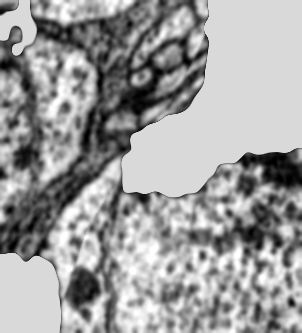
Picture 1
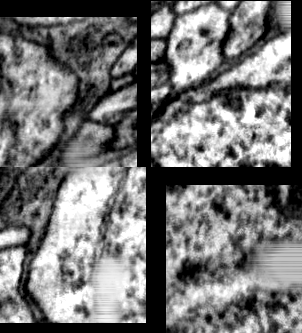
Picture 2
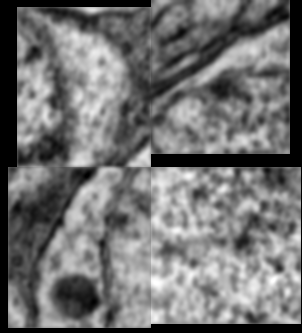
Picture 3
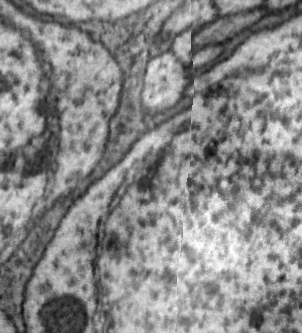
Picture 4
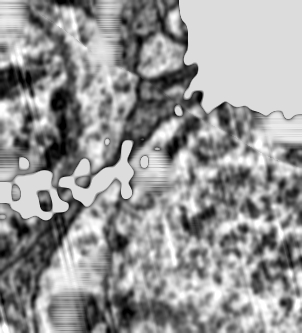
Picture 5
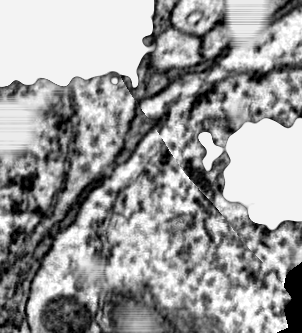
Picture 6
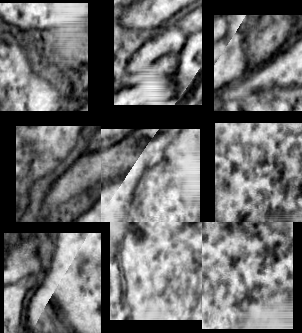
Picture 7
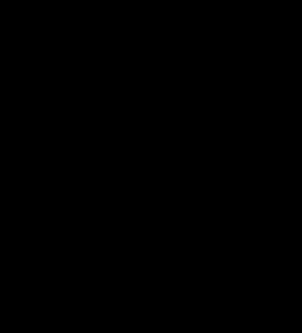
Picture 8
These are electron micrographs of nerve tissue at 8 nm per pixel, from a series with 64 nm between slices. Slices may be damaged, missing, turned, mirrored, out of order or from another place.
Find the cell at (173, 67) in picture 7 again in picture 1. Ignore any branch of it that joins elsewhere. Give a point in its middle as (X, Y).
(168, 58)

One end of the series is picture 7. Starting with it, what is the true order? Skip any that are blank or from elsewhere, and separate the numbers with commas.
7, 2, 1, 3, 4, 5, 6

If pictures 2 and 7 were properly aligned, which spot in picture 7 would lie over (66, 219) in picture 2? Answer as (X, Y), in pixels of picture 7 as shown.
(66, 257)

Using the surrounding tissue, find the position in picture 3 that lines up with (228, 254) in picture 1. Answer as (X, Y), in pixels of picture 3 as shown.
(219, 260)

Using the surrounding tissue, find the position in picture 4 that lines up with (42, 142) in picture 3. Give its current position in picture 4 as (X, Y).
(25, 149)

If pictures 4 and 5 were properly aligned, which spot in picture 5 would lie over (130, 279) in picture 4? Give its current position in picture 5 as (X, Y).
(143, 273)

